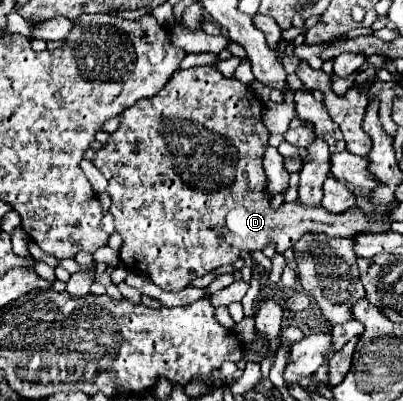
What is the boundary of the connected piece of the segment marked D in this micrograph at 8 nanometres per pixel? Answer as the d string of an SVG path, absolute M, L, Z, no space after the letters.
M213 66L177 70L159 94L139 100L121 116L123 120L117 132L95 152L93 164L109 182L109 212L115 218L115 232L123 238L119 256L125 268L147 276L163 290L179 292L189 286L193 278L235 262L241 250L261 250L269 240L275 242L277 252L285 252L307 232L353 238L373 224L373 216L357 206L341 214L327 212L321 206L305 208L297 202L271 208L271 196L263 192L265 172L261 166L263 152L269 144L269 130L263 122L263 102L255 98L249 86L235 76L225 78Z

